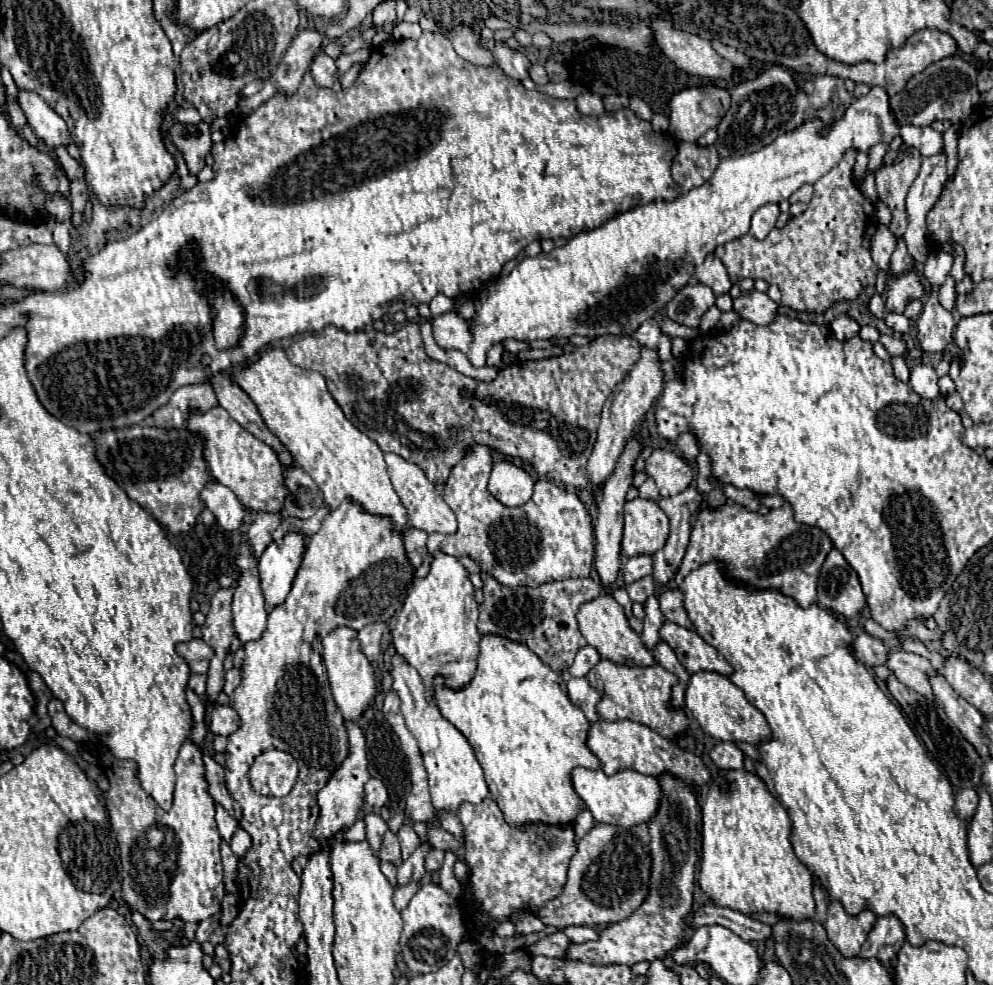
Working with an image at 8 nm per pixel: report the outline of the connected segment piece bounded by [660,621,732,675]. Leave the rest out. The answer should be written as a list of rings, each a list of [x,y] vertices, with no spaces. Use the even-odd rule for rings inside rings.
[[[666,621],[660,627],[660,637],[674,649],[678,661],[684,665],[688,673],[696,671],[716,671],[722,675],[730,675],[732,667],[720,653],[708,645],[696,631],[680,627],[672,621]]]

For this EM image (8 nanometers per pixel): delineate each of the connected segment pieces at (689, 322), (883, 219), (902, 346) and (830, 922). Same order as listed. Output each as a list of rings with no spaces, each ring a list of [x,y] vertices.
[[[686,285],[666,305],[666,317],[686,327],[698,327],[702,315],[714,305],[714,301],[716,297],[708,285]]]
[[[876,201],[876,215],[878,215],[878,221],[880,221],[882,225],[890,225],[890,221],[892,221],[892,211],[890,211],[890,207],[888,207],[884,201]]]
[[[880,335],[878,341],[884,345],[884,349],[886,349],[890,355],[904,355],[904,353],[906,353],[906,343],[904,343],[900,337]]]
[[[832,901],[828,905],[824,927],[828,931],[828,939],[844,957],[856,957],[874,923],[876,915],[870,909],[864,909],[858,915],[848,915],[840,901]]]

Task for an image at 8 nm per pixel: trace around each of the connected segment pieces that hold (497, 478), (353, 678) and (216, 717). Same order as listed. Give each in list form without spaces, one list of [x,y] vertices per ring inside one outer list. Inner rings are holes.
[[[508,461],[496,463],[488,481],[488,491],[506,507],[524,505],[532,497],[532,487],[532,477]]]
[[[350,627],[332,629],[326,637],[322,637],[322,659],[324,659],[326,669],[328,669],[332,695],[336,699],[338,709],[342,711],[344,719],[352,717],[352,721],[356,721],[368,709],[368,703],[376,697],[374,667],[360,649],[358,633]]]
[[[214,707],[212,715],[210,715],[210,731],[214,735],[222,735],[228,737],[232,735],[236,729],[240,727],[240,717],[232,707]]]

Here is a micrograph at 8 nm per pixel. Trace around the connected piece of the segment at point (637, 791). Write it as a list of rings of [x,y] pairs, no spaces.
[[[576,767],[572,769],[572,787],[598,823],[610,823],[620,827],[648,823],[656,815],[662,797],[662,789],[656,777],[642,775],[634,769],[620,769],[614,775],[606,775],[602,769],[592,771],[584,767]]]

